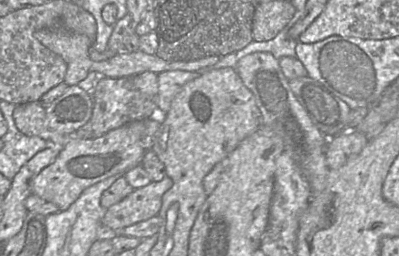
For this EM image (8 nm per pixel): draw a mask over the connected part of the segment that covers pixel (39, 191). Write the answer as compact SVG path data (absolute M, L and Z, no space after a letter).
M137 120L99 138L72 139L55 161L30 182L32 194L55 204L60 211L67 210L86 188L111 176L124 175L130 169L141 165L146 152L142 146L144 131L145 120Z

